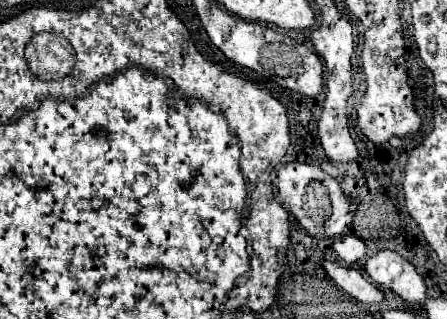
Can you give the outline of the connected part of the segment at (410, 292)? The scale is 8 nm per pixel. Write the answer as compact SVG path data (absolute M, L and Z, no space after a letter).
M392 250L370 254L364 262L364 270L380 288L390 288L406 302L426 300L426 286L422 276L406 258Z

